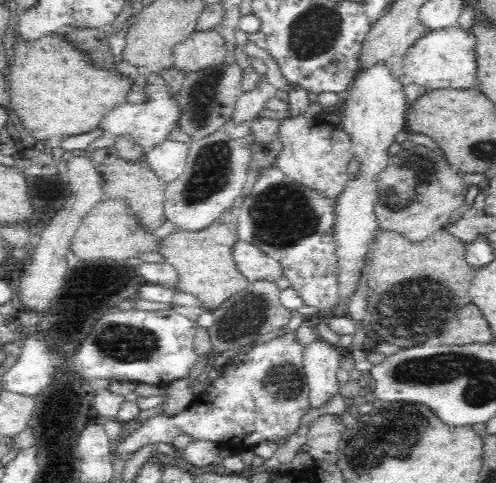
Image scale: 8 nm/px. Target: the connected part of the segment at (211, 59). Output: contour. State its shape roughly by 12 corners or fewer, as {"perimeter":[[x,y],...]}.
{"perimeter":[[218,30],[194,32],[173,52],[185,75],[225,66]]}

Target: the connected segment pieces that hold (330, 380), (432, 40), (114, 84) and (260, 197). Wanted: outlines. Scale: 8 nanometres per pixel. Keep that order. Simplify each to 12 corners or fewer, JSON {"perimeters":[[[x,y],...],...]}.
{"perimeters":[[[318,339],[303,352],[309,405],[324,410],[340,392],[341,351]],[[427,32],[404,58],[428,91],[477,83],[473,32]],[[55,33],[14,43],[8,106],[42,142],[96,128],[130,82]],[[277,166],[238,206],[238,239],[302,304],[338,304],[334,197]]]}

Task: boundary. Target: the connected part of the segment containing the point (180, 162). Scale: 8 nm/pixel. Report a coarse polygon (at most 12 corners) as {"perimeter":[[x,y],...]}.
{"perimeter":[[166,139],[146,151],[156,179],[185,172],[187,143]]}

